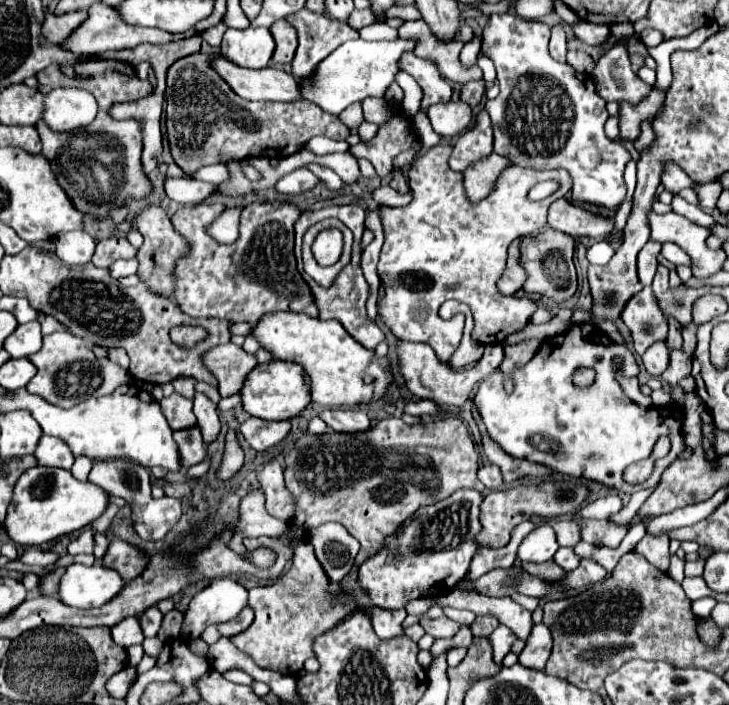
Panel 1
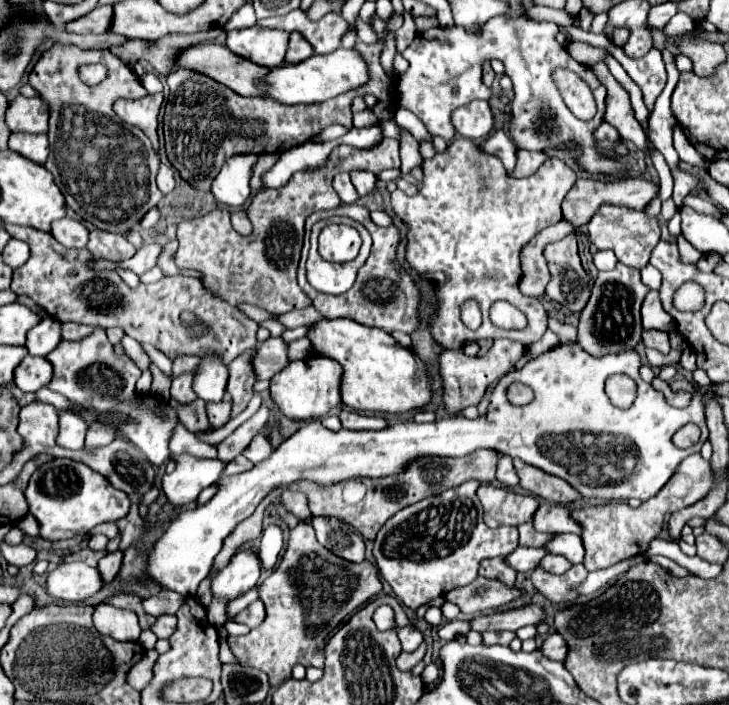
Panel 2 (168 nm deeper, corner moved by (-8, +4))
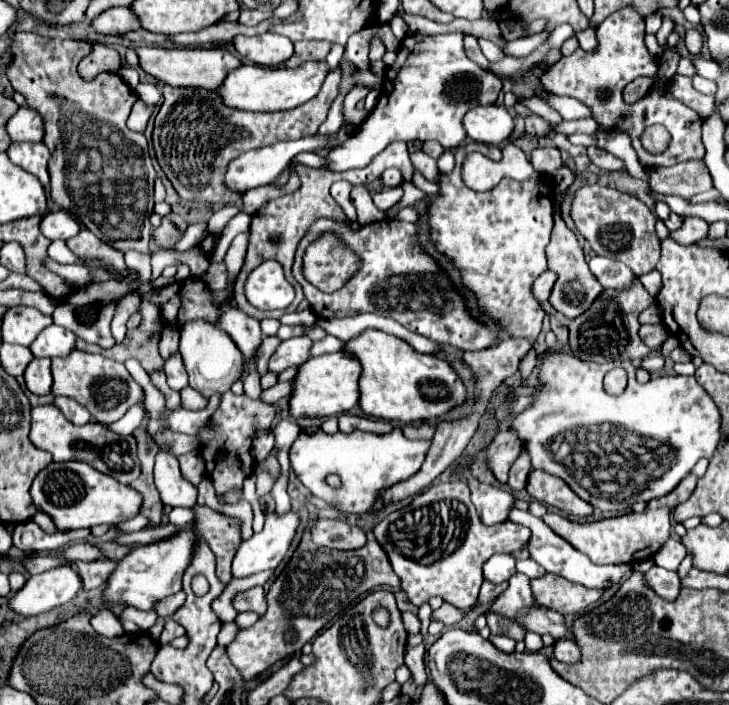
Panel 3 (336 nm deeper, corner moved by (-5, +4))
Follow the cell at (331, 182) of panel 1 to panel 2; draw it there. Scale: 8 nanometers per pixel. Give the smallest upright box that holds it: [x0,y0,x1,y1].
[334,173,358,203]

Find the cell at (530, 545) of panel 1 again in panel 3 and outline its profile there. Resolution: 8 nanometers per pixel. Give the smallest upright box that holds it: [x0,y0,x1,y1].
[483,555,517,583]

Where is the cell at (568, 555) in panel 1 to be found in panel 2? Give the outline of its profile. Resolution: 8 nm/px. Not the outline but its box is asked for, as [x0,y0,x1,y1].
[538,555,570,575]

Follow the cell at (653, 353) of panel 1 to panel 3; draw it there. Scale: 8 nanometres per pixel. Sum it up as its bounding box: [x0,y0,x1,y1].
[639,323,669,349]

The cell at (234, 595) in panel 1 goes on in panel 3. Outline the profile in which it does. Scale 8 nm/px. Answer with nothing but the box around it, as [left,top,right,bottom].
[233,511,299,579]

